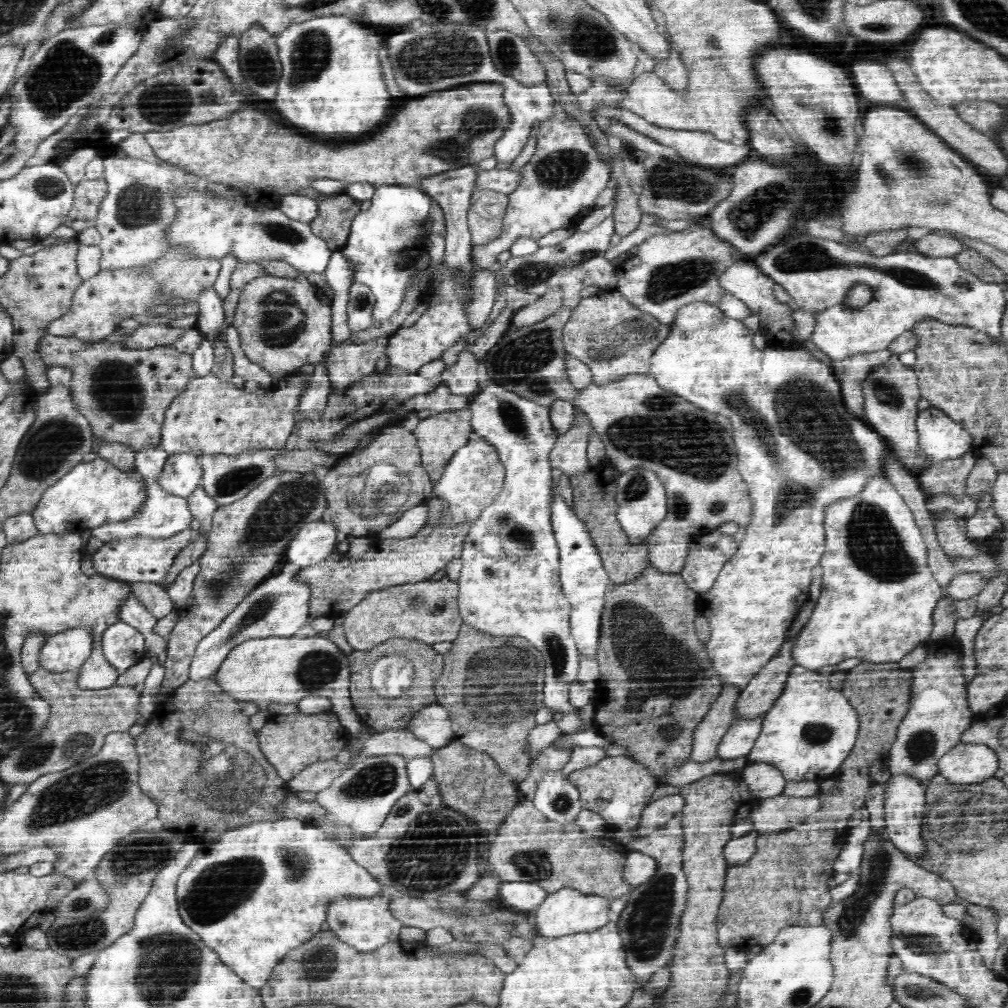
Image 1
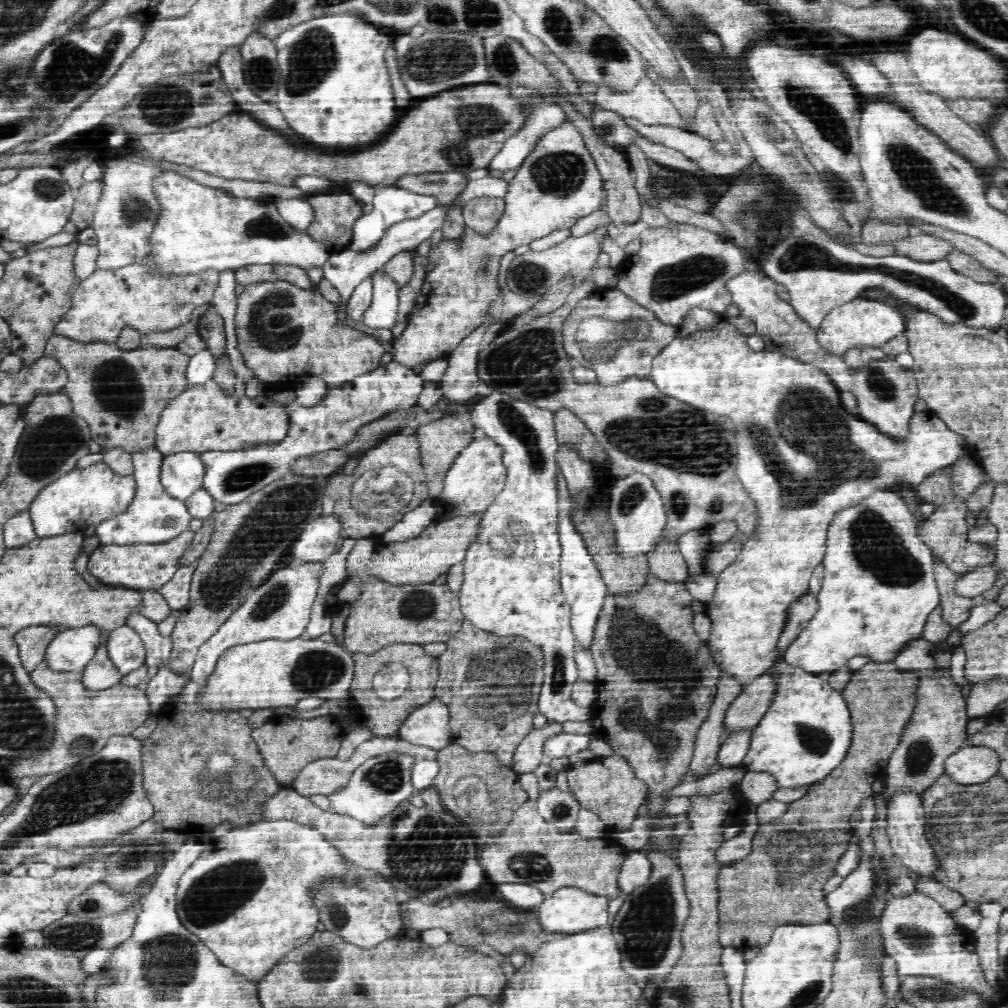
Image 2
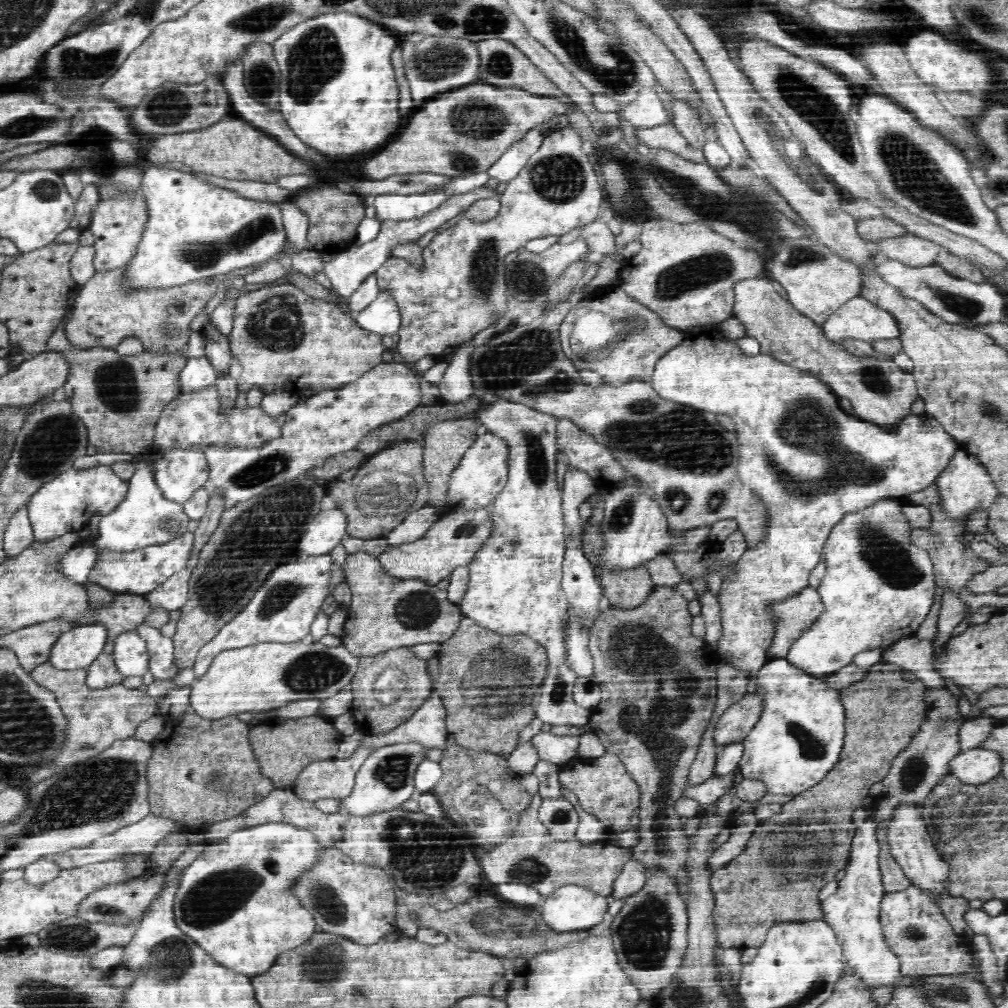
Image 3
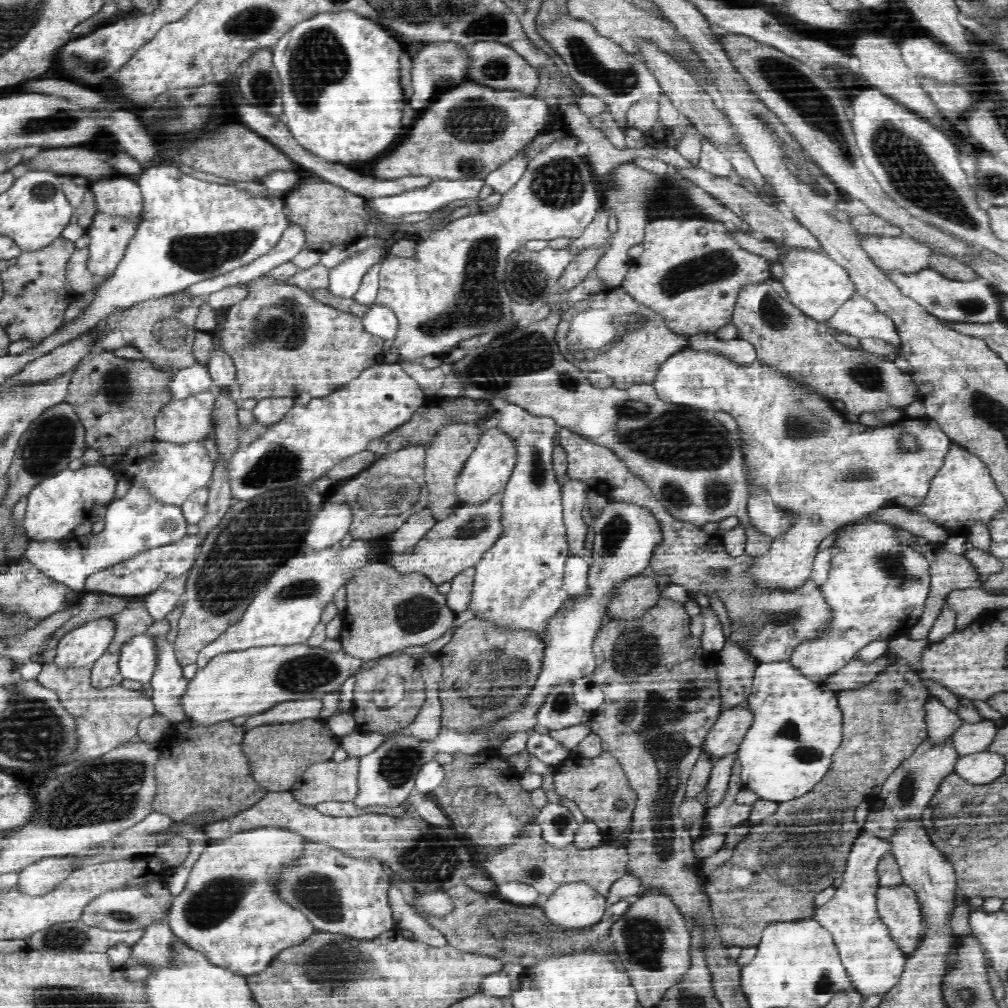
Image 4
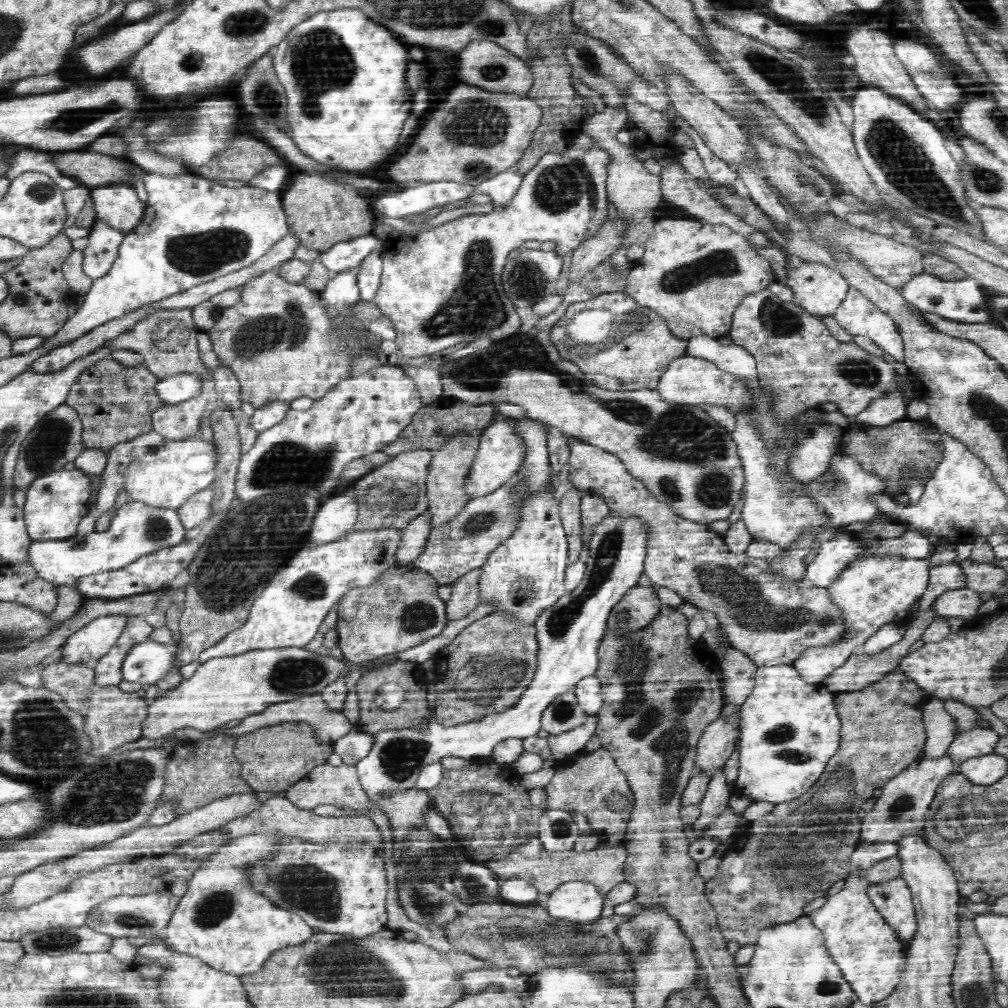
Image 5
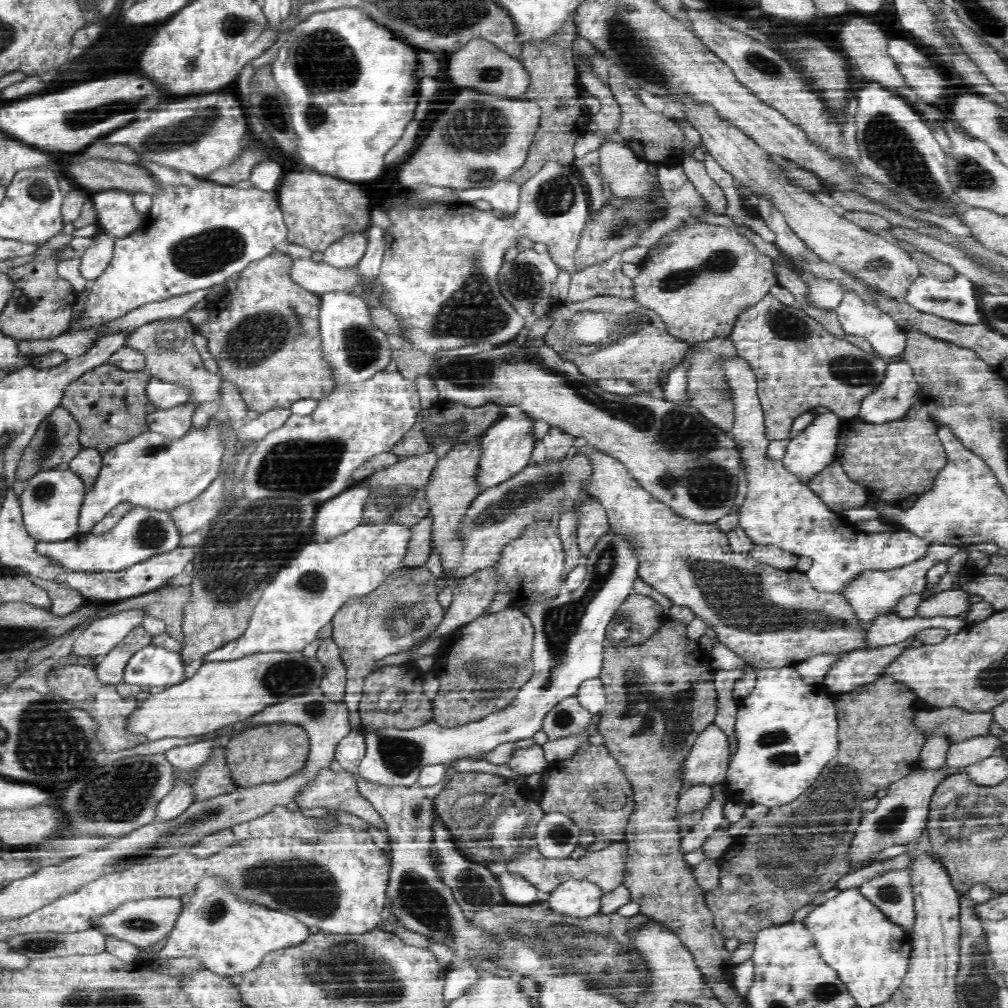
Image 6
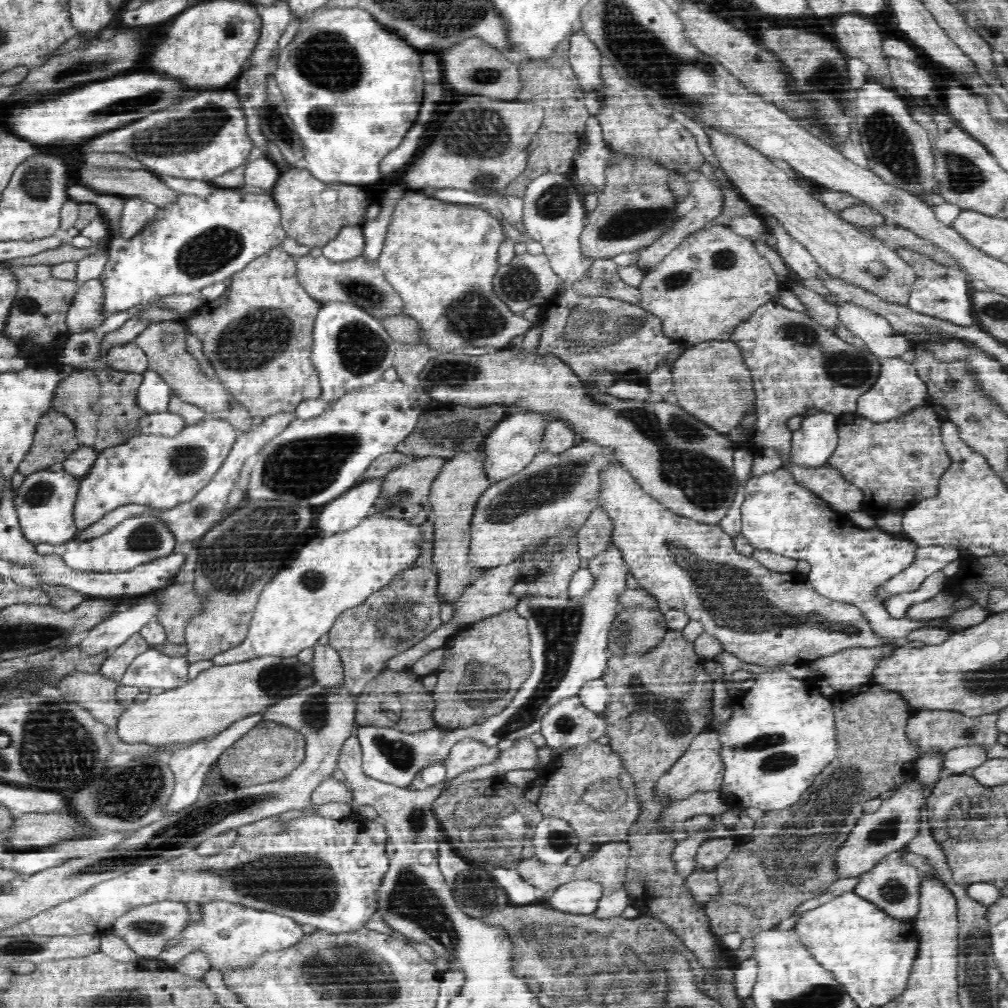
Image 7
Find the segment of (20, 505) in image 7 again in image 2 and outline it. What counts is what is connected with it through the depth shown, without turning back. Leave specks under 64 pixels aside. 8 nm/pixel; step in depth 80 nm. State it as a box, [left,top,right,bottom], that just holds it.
[28,461,136,537]

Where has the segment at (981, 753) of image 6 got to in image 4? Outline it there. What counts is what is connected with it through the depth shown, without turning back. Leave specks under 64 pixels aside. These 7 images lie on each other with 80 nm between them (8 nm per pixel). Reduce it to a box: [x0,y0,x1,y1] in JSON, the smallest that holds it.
[953,719,996,757]

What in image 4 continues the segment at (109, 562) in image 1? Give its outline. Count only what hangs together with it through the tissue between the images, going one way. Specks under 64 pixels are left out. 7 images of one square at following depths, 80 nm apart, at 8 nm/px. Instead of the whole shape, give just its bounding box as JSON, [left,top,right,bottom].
[82,535,202,598]

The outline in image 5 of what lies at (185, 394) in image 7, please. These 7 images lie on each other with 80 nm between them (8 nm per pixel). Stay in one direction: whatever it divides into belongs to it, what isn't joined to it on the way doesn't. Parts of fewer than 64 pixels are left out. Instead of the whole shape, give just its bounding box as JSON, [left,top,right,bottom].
[108,308,212,389]

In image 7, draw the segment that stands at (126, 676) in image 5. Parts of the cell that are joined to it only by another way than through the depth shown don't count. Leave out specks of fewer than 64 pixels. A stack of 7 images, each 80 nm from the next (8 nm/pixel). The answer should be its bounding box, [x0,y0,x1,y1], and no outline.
[121,648,190,691]

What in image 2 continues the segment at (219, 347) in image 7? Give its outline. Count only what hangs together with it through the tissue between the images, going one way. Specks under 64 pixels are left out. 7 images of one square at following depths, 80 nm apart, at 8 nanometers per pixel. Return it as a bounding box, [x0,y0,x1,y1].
[235,280,386,388]

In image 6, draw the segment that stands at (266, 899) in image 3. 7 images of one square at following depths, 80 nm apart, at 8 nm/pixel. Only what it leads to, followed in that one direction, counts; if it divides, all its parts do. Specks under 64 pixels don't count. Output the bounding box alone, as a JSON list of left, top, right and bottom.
[158,877,310,976]

